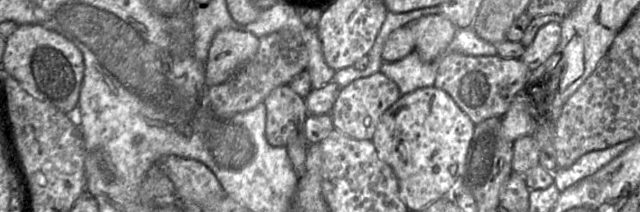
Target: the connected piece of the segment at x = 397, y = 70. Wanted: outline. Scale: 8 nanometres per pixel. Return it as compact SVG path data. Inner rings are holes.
M417 51L411 52L396 62L383 62L380 72L393 80L401 95L418 88L434 86L438 69L438 60L423 62Z

